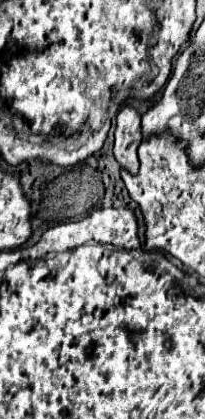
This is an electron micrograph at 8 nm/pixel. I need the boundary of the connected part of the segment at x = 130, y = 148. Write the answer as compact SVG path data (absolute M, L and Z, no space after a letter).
M123 107L117 115L115 143L113 143L113 157L121 165L121 169L125 169L129 173L137 173L139 143L141 143L141 117L139 117L137 109Z

